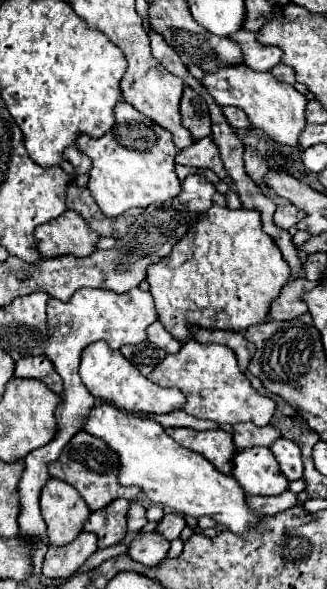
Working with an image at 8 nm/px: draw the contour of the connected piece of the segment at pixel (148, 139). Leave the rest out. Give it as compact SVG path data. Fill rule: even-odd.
M118 103L114 115L116 123L104 137L90 139L82 135L76 141L80 151L92 159L88 189L98 207L104 211L104 215L118 217L132 207L148 207L150 203L174 199L174 195L182 191L182 183L174 171L178 149L172 135L128 103Z

